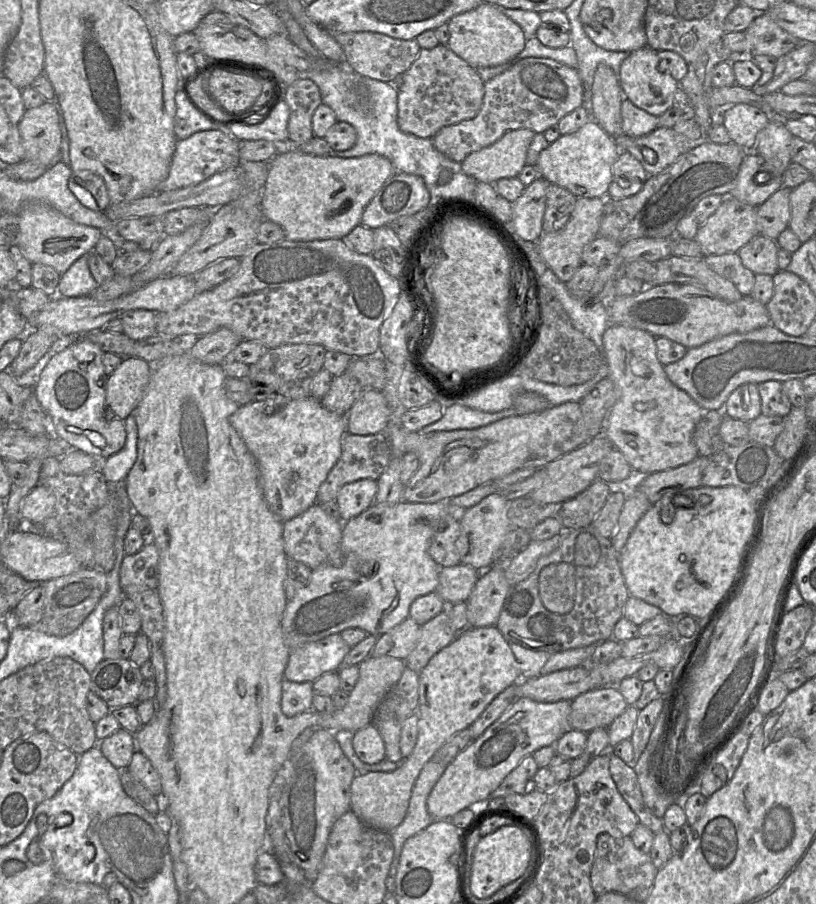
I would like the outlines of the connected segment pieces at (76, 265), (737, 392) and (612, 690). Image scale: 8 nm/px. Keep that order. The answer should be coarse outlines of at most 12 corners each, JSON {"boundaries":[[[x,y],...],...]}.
{"boundaries":[[[88,256],[61,275],[58,296],[90,296],[99,285]],[[758,385],[729,395],[722,411],[750,422],[762,414]],[[617,686],[571,701],[570,727],[608,728],[628,704]]]}

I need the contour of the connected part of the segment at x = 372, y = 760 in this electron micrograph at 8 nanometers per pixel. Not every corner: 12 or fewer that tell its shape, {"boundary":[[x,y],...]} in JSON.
{"boundary":[[373,723],[354,733],[353,747],[365,764],[386,759]]}

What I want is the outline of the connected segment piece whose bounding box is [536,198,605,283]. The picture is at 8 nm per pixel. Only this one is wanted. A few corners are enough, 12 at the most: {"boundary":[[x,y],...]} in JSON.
{"boundary":[[577,198],[565,227],[536,241],[564,283],[599,236],[605,198]]}

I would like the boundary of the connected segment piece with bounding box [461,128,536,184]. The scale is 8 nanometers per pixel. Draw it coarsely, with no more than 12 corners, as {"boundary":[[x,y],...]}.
{"boundary":[[506,132],[461,162],[477,182],[516,178],[535,136]]}

